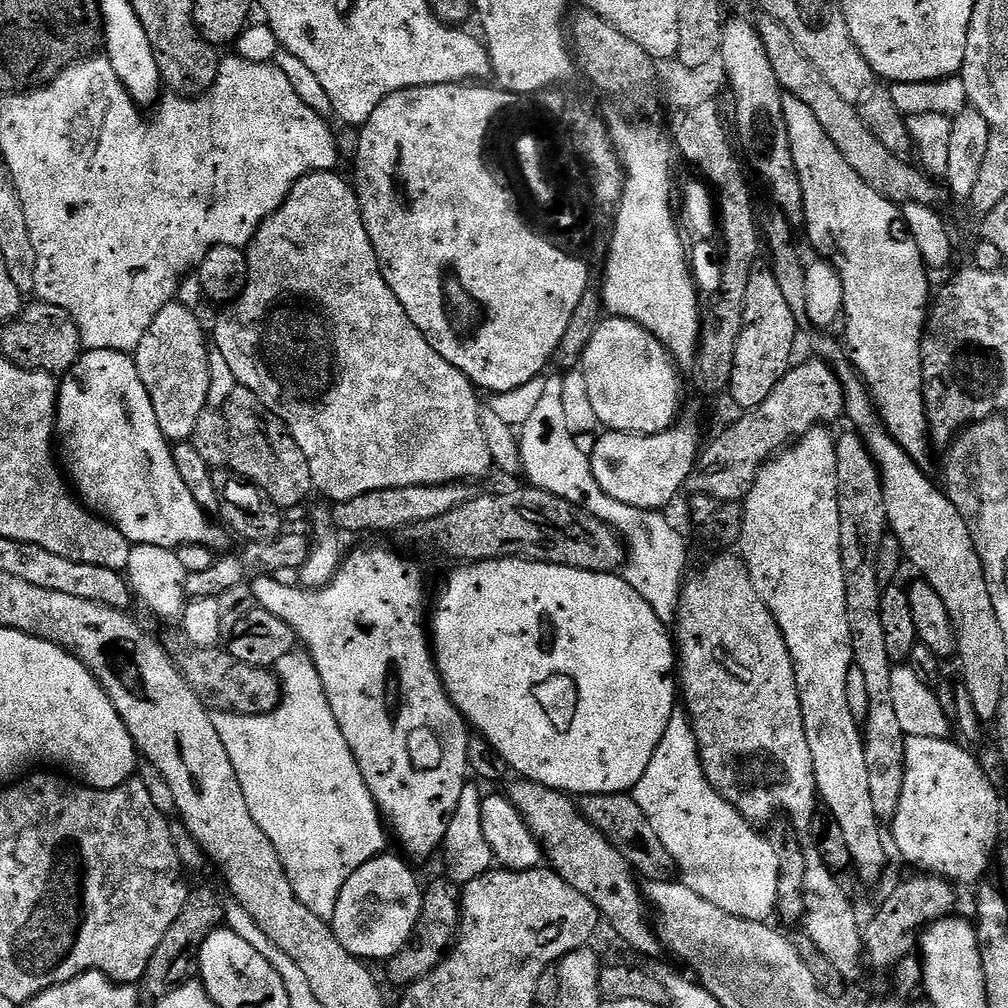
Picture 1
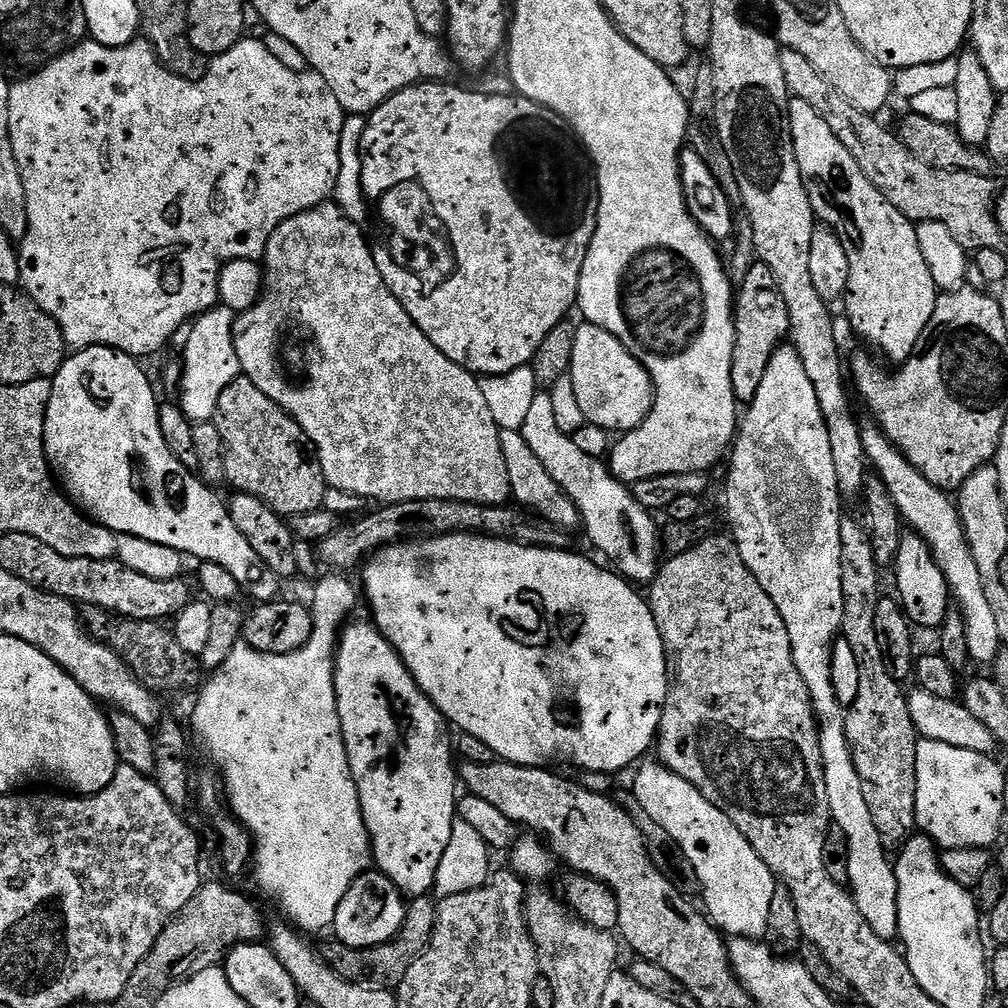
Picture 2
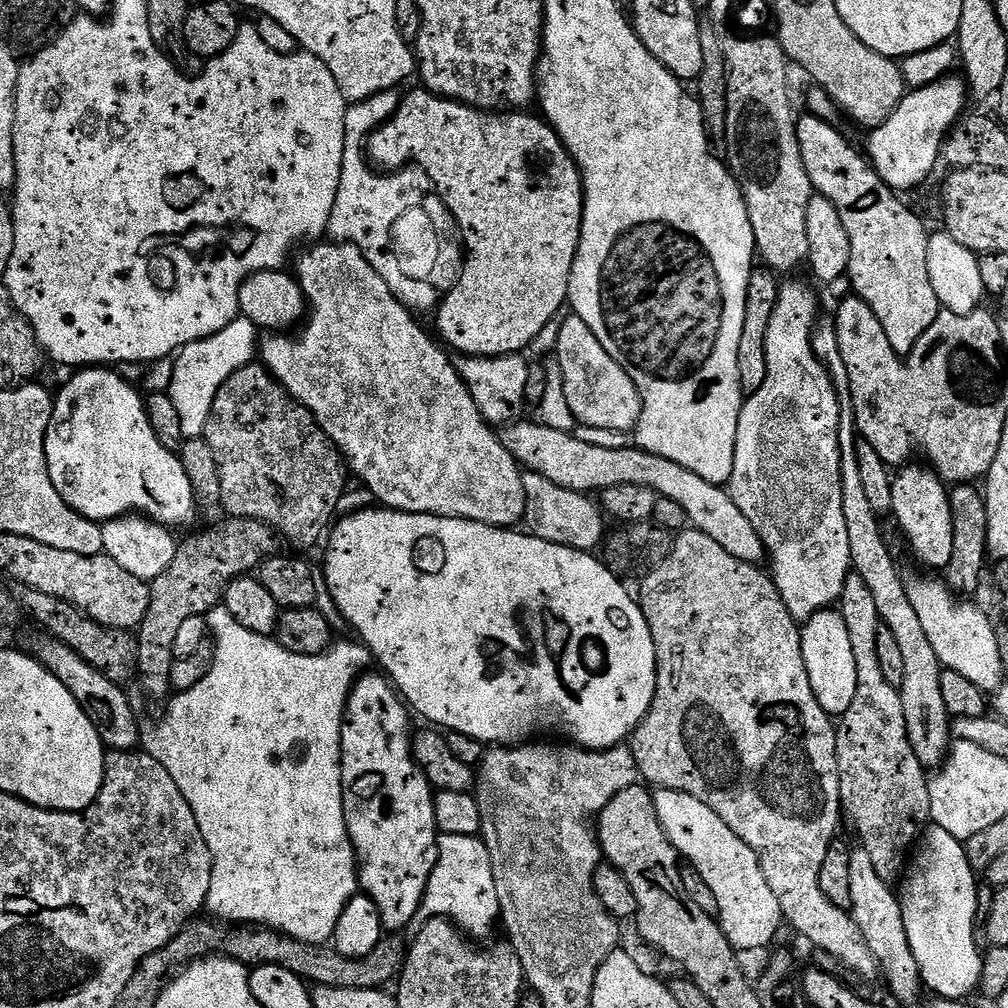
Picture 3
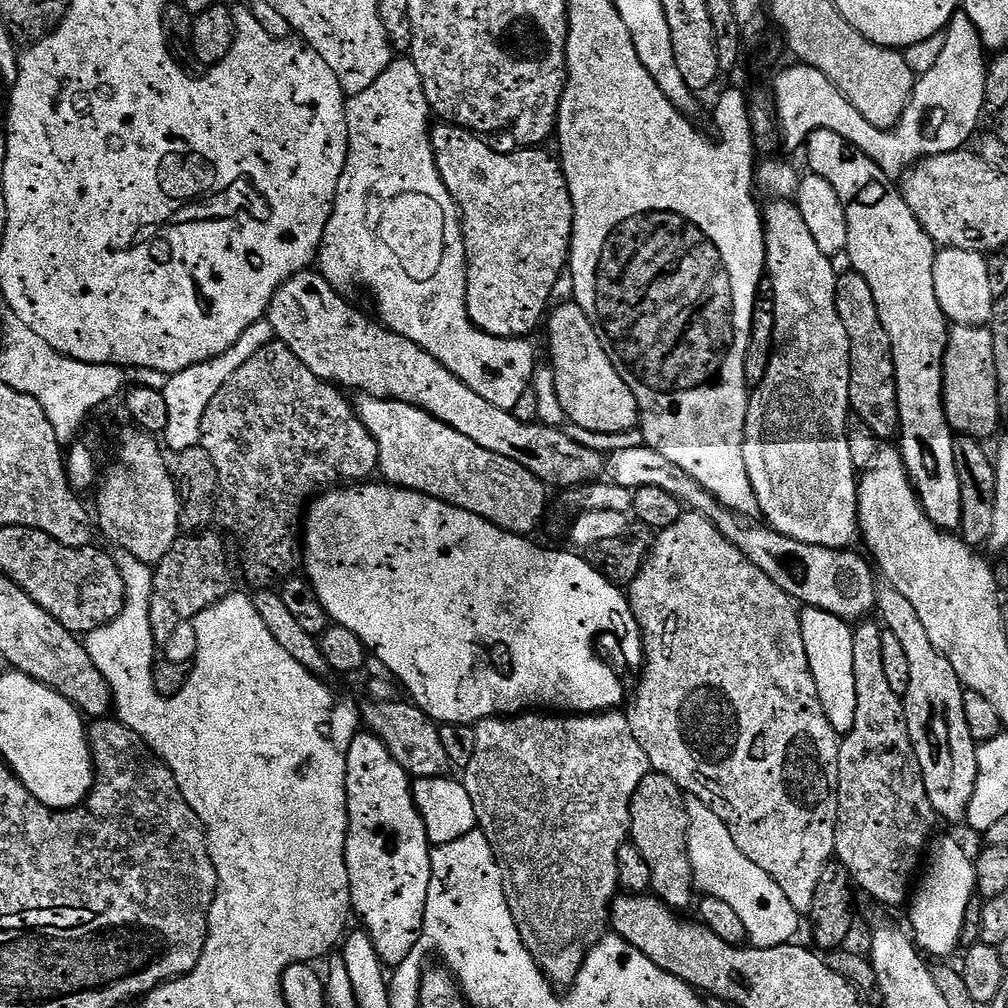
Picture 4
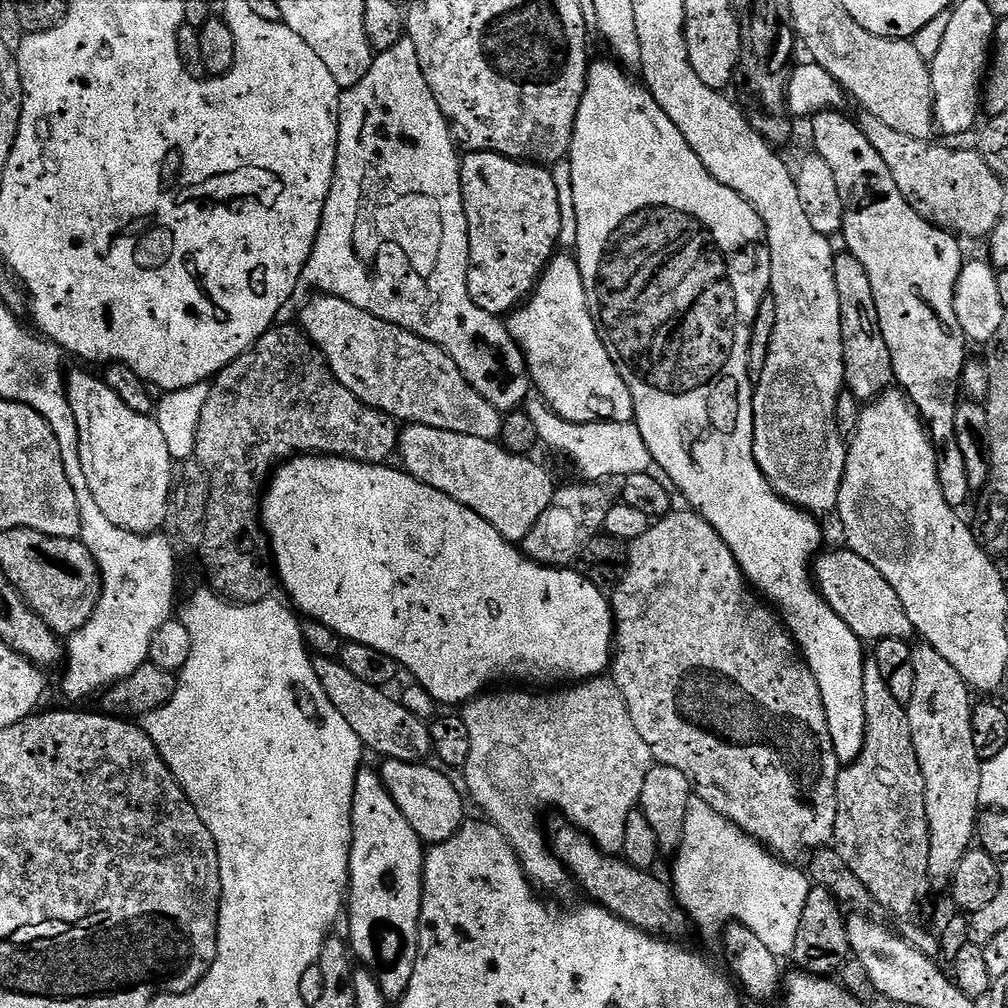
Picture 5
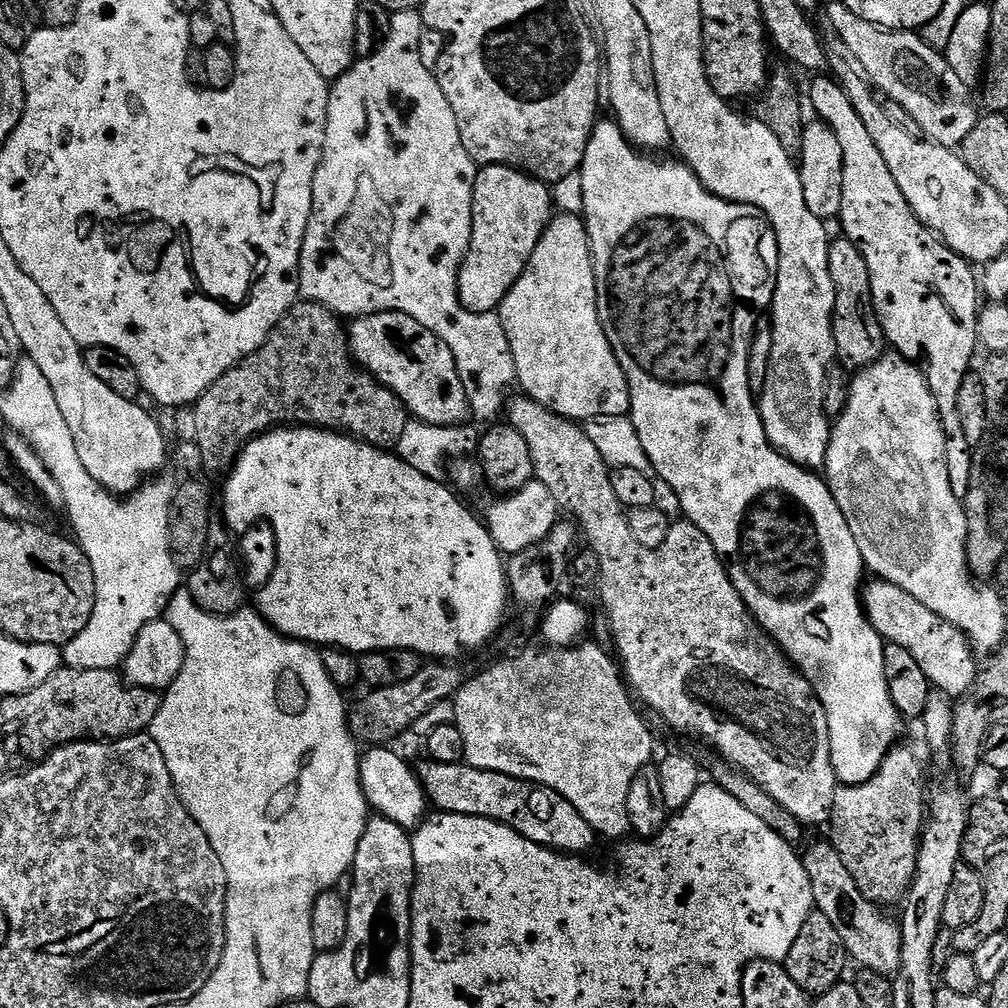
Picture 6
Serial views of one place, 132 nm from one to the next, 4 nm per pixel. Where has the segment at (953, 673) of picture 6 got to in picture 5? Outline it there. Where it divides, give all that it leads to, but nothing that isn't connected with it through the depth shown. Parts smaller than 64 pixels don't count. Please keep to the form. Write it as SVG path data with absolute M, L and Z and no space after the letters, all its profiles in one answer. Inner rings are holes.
M851 550L843 551L825 551L814 564L814 583L830 610L834 610L834 614L854 630L861 642L886 638L908 640L914 629L910 618L906 618L906 610L902 610L902 602L898 602L898 594L894 594L894 586L890 586L890 582L886 582L870 562L866 562L866 558Z

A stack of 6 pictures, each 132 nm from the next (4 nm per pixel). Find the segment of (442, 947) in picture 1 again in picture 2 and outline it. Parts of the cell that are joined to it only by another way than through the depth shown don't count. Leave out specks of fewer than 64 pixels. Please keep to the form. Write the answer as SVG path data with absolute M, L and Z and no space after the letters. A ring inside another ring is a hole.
M431 895L415 897L405 911L398 934L394 934L392 940L369 948L351 948L339 942L332 942L332 945L322 952L322 959L325 964L330 965L336 976L341 976L346 982L361 984L364 988L395 990L402 978L406 978L406 970L414 966L414 958L421 956L428 948L436 925L436 905L437 901Z

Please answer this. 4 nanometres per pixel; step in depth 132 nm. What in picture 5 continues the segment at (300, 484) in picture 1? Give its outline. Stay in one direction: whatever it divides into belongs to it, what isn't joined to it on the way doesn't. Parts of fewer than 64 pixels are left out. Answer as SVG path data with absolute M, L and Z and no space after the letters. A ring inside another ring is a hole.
M295 323L269 328L266 334L262 334L262 338L258 338L258 342L254 342L252 348L245 350L237 360L230 362L230 366L223 368L214 377L210 385L209 397L206 400L206 406L202 409L202 416L198 421L196 452L194 455L194 459L208 472L208 481L210 482L210 502L206 506L206 526L204 527L204 537L202 538L198 559L204 563L204 572L208 575L208 580L206 580L207 587L211 588L217 596L222 596L229 602L253 604L259 600L269 599L273 595L272 587L277 587L278 584L278 576L274 571L273 561L270 559L270 545L261 524L261 496L277 465L285 460L292 459L294 456L305 454L344 456L348 460L357 460L363 464L383 464L389 459L387 456L391 452L395 453L397 451L398 424L392 417L387 416L385 412L379 412L377 408L371 408L363 404L361 400L357 400L354 394L350 394L350 390L346 390L346 386L339 384L332 377L332 373L329 372L328 363L325 362L320 351L312 347L311 340L304 335L303 331Z

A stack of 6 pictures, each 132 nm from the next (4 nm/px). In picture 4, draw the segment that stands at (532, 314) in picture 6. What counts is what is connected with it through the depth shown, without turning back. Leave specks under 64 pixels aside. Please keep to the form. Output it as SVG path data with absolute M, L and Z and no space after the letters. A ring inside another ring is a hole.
M574 302L558 304L551 309L546 328L548 324L550 367L554 370L554 386L558 386L558 402L562 402L565 417L575 427L598 434L633 431L640 422L640 407L634 394L630 394L630 386L614 370L606 350L602 350L590 318Z

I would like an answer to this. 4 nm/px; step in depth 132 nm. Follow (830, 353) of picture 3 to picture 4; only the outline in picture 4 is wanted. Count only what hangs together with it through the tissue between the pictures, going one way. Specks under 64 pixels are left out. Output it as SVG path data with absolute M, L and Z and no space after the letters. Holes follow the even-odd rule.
M886 582L881 583L876 590L875 609L878 616L880 612L879 619L883 627L894 634L894 638L898 638L910 661L910 686L902 699L910 742L922 770L926 794L941 821L949 820L956 824L960 820L961 823L968 815L970 798L974 798L974 786L978 778L978 745L970 734L970 726L966 726L966 714L962 706L966 689L958 674L954 674L954 666L950 666L934 642L930 642L913 604L904 595L898 594L898 590Z

